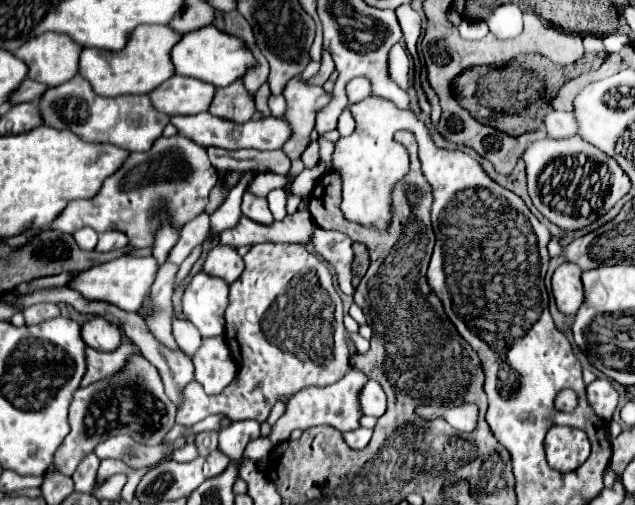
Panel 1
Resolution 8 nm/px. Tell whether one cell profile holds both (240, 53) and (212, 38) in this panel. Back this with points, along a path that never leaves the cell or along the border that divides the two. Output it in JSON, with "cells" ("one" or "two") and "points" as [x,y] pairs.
{"cells":"one","points":[[226,58]]}

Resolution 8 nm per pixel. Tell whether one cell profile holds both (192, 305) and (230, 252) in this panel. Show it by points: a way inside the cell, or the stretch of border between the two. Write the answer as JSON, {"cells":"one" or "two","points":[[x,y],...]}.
{"cells":"two","points":[[203,271],[205,271],[205,273],[217,277],[224,278],[224,280],[229,285]]}

